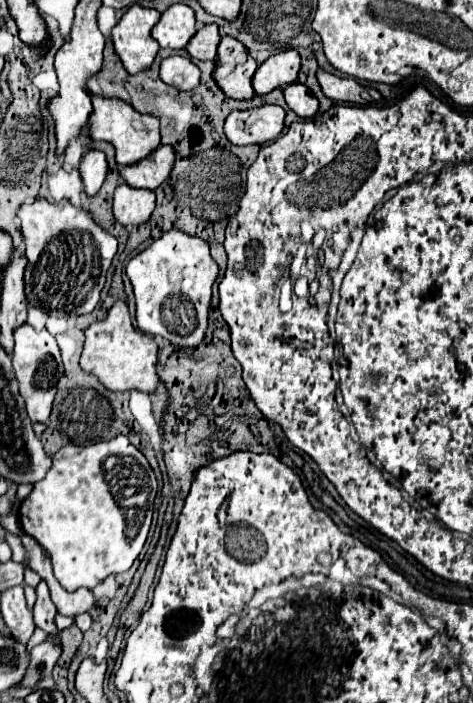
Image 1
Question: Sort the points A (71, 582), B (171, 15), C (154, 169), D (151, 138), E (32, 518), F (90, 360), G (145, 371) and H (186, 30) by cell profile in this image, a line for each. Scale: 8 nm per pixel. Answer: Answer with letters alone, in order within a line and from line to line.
A E
B H
C
D
F G

